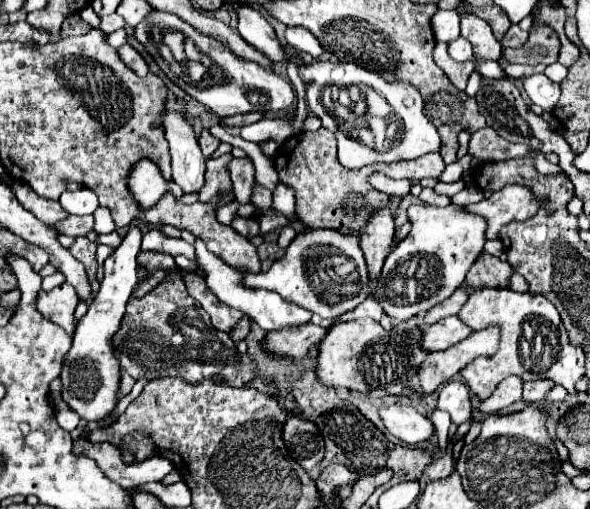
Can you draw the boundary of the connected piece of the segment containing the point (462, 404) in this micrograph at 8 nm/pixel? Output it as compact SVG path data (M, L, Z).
M449 381L439 389L437 409L443 409L451 415L455 425L463 425L473 419L473 405L471 405L471 391L463 381Z

